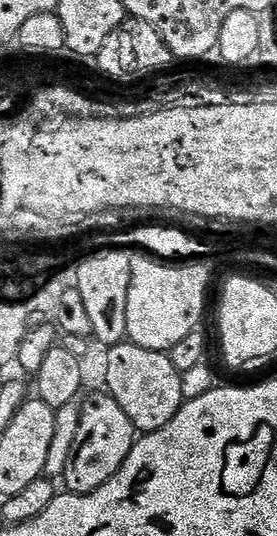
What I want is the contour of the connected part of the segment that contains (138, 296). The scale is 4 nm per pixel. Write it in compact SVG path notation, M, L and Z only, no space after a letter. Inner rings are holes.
M138 254L130 261L130 289L128 290L128 330L126 331L129 343L140 346L144 350L156 350L157 352L169 353L176 342L181 342L192 330L196 330L203 323L202 315L206 312L206 291L210 288L210 272L206 264L184 264L181 262L163 262L155 260L145 254Z

